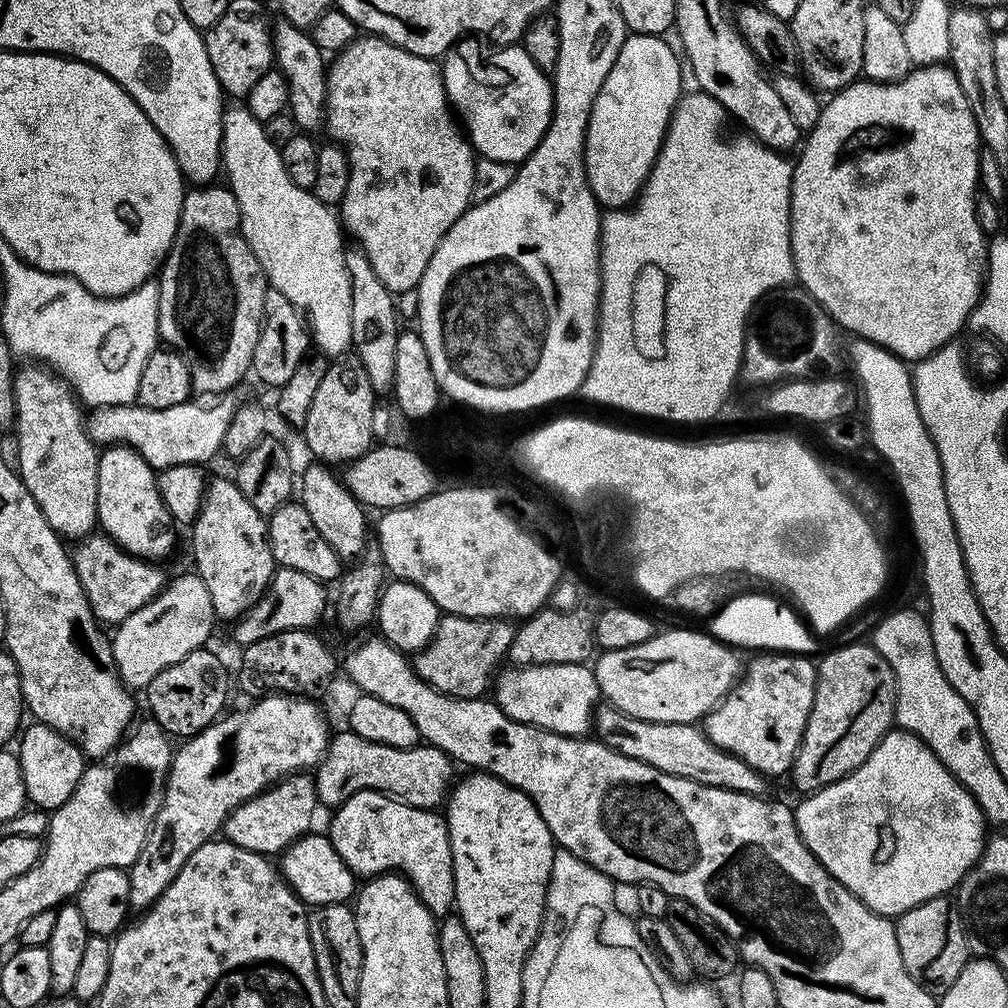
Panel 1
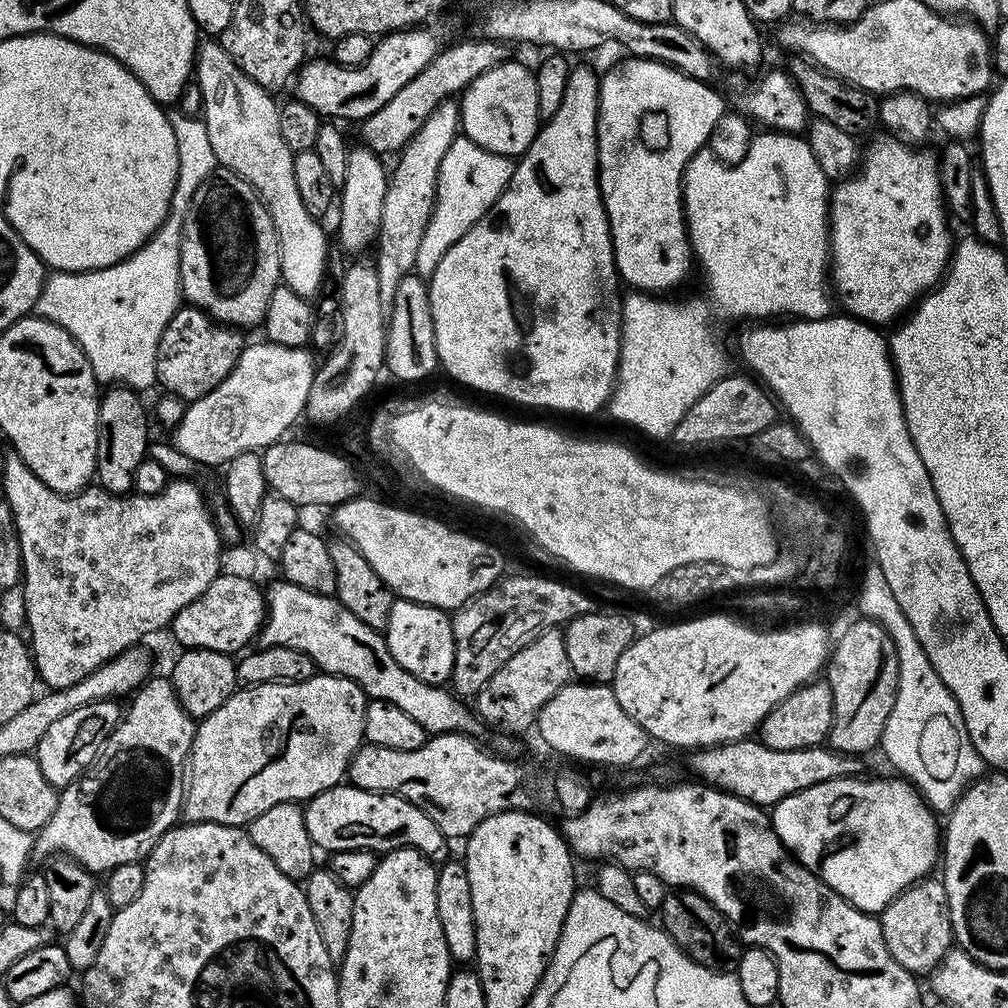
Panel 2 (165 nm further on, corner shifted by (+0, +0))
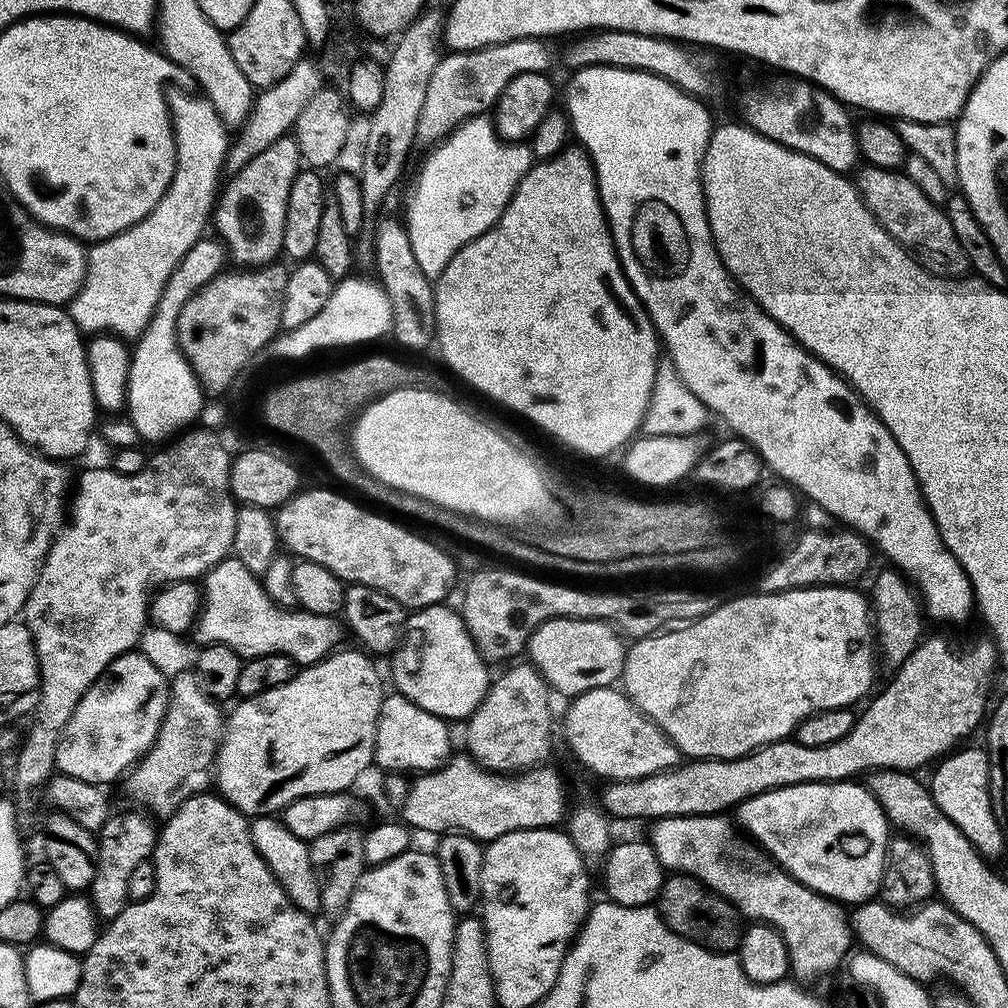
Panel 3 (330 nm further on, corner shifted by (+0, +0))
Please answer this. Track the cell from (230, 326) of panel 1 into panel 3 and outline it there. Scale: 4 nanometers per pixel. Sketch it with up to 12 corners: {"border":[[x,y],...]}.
{"border":[[289,134],[223,185],[214,232],[233,265],[283,253],[300,171]]}

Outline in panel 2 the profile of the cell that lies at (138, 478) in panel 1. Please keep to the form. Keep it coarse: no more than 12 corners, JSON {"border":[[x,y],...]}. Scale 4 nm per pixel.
{"border":[[139,391],[100,397],[95,479],[133,491],[148,456],[148,414]]}

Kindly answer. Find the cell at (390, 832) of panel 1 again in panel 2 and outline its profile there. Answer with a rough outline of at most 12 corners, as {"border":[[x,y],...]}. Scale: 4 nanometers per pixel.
{"border":[[341,782],[303,809],[325,853],[416,848],[442,830],[394,792]]}

